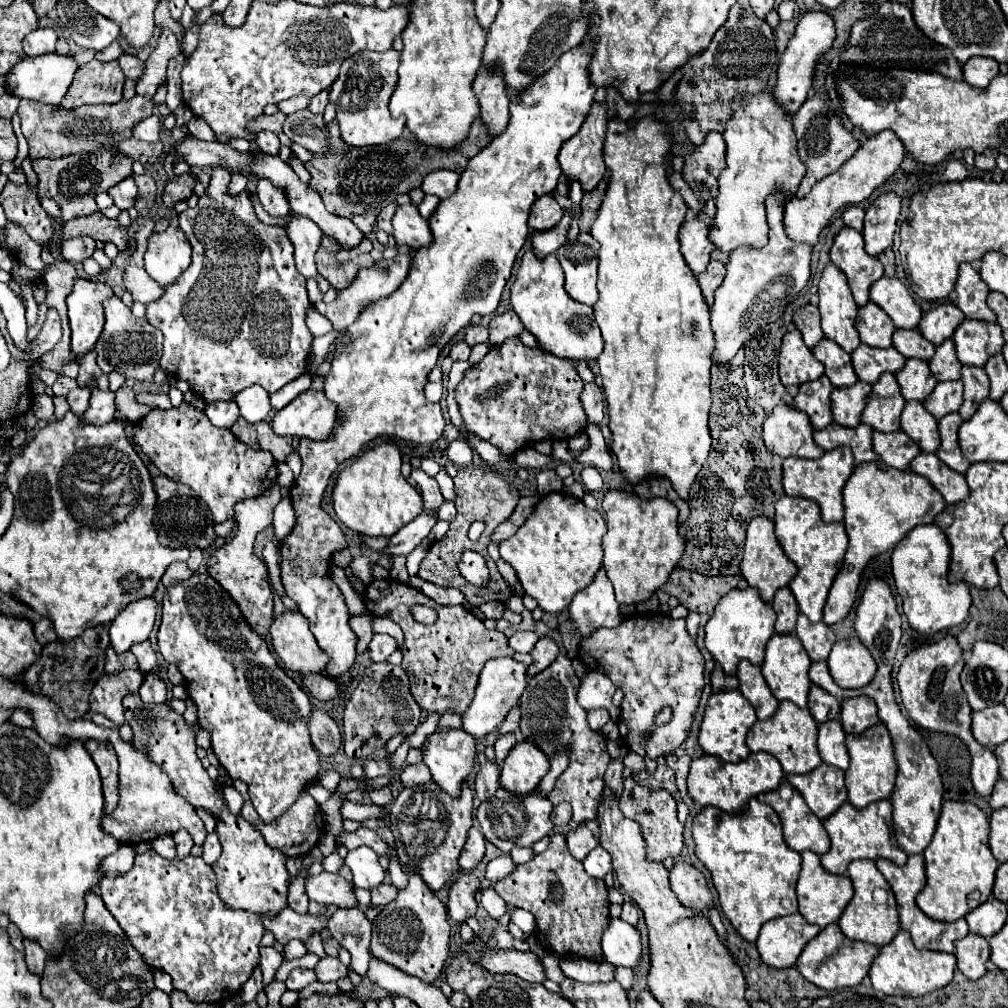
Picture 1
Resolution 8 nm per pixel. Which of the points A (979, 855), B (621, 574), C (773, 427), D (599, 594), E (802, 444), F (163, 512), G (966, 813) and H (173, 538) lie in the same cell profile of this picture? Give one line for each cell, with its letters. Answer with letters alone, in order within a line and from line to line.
A G
B
C E
D
F H

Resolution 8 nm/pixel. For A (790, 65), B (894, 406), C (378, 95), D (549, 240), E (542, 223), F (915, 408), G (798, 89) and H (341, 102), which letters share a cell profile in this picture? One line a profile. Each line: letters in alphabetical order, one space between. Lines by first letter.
A G
B
C H
D
E
F

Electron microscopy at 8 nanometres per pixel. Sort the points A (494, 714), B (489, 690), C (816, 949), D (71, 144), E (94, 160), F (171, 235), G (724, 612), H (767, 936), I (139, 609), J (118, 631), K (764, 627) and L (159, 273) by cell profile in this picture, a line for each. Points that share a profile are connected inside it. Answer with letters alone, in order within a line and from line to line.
A B
C
D
E
F L
G K
H
I J

